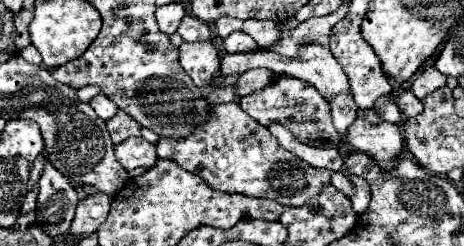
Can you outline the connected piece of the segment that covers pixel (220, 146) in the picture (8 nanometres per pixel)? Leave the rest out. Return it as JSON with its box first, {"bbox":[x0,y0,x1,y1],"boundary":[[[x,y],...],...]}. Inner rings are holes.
{"bbox":[156,102,332,206],"boundary":[[[236,102],[210,106],[208,120],[198,124],[192,134],[180,140],[160,138],[156,148],[158,158],[174,160],[190,174],[200,176],[214,190],[268,198],[282,206],[302,206],[328,186],[332,176],[332,170],[314,168],[298,156],[292,156],[292,152],[280,148],[280,142],[268,128],[252,120]]]}

